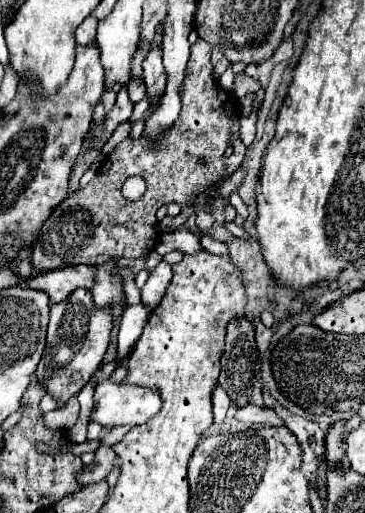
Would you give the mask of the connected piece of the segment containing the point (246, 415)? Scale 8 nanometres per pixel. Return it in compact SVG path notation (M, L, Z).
M247 405L245 409L237 409L237 419L239 421L249 421L249 423L261 423L267 427L283 427L283 419L279 419L279 415L273 409L267 407L255 407L255 405Z

